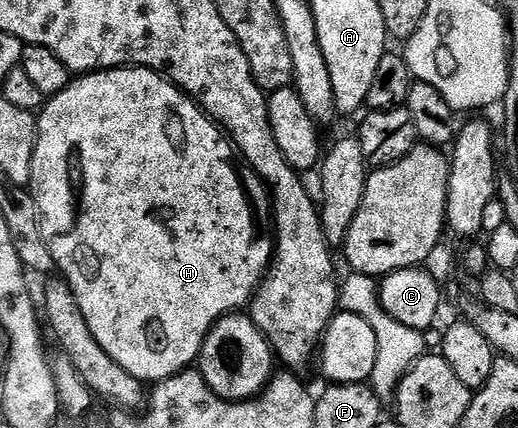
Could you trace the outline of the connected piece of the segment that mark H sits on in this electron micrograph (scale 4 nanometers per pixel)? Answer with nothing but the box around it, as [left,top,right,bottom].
[29,67,273,383]

